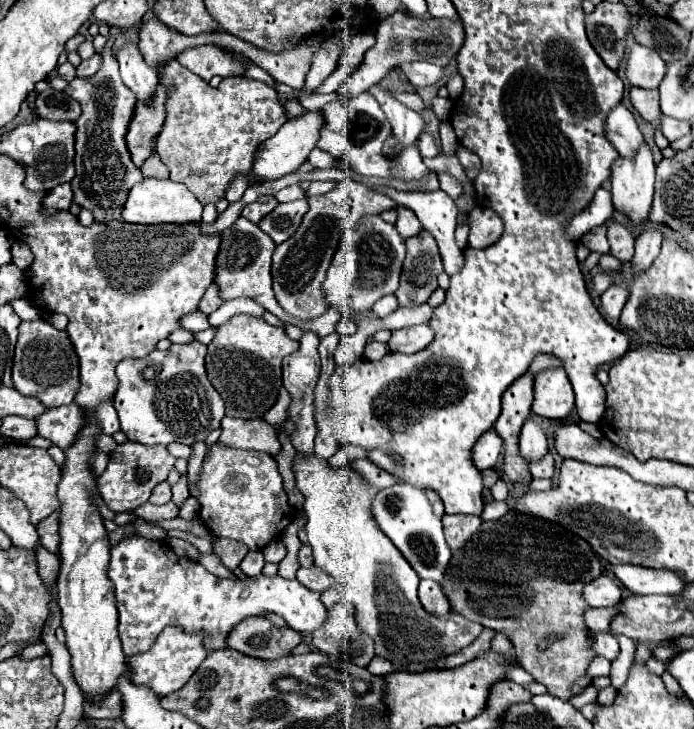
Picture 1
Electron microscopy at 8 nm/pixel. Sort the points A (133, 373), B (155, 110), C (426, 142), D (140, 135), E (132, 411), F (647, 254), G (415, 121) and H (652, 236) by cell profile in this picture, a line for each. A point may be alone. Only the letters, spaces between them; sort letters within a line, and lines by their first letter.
A E
B D
C
F H
G

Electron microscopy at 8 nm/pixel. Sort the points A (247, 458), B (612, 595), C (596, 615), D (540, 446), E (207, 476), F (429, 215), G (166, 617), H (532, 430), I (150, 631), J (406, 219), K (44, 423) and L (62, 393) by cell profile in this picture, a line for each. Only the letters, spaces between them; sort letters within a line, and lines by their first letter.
A E
B
C
D H
F
G I
J
K
L

